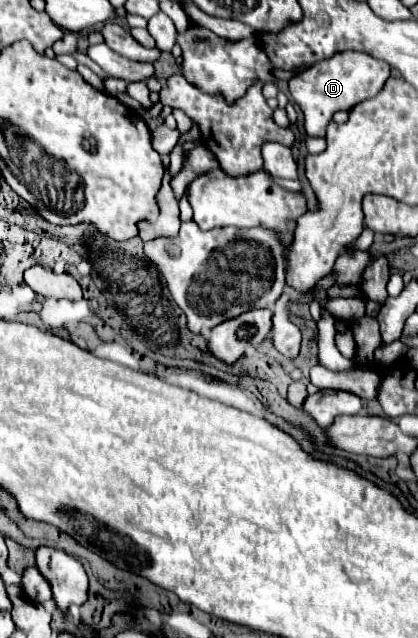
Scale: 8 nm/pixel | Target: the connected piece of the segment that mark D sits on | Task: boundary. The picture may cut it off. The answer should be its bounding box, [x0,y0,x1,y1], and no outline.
[289,52,389,137]

